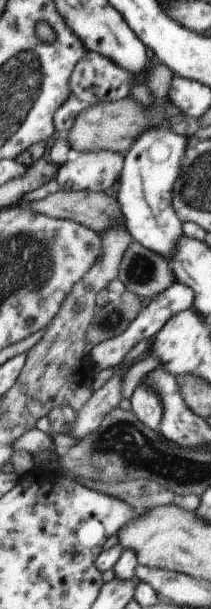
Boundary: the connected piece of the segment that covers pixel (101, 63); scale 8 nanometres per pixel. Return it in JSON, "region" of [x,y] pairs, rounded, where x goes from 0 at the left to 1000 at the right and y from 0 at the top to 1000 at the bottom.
{"region":[[[408,84],[332,123],[332,159],[265,186],[280,220],[308,220],[351,205],[370,186],[460,169],[540,167],[621,156],[626,123],[550,103],[455,85]]]}

